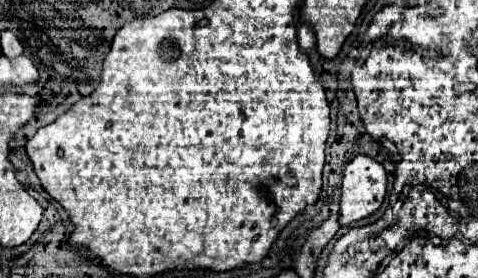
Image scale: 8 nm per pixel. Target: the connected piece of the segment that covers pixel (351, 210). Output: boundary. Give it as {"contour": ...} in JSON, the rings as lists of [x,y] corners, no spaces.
{"contour":[[[357,154],[343,172],[341,200],[339,200],[339,224],[353,224],[369,214],[373,214],[387,192],[387,172],[385,168],[365,156]]]}

